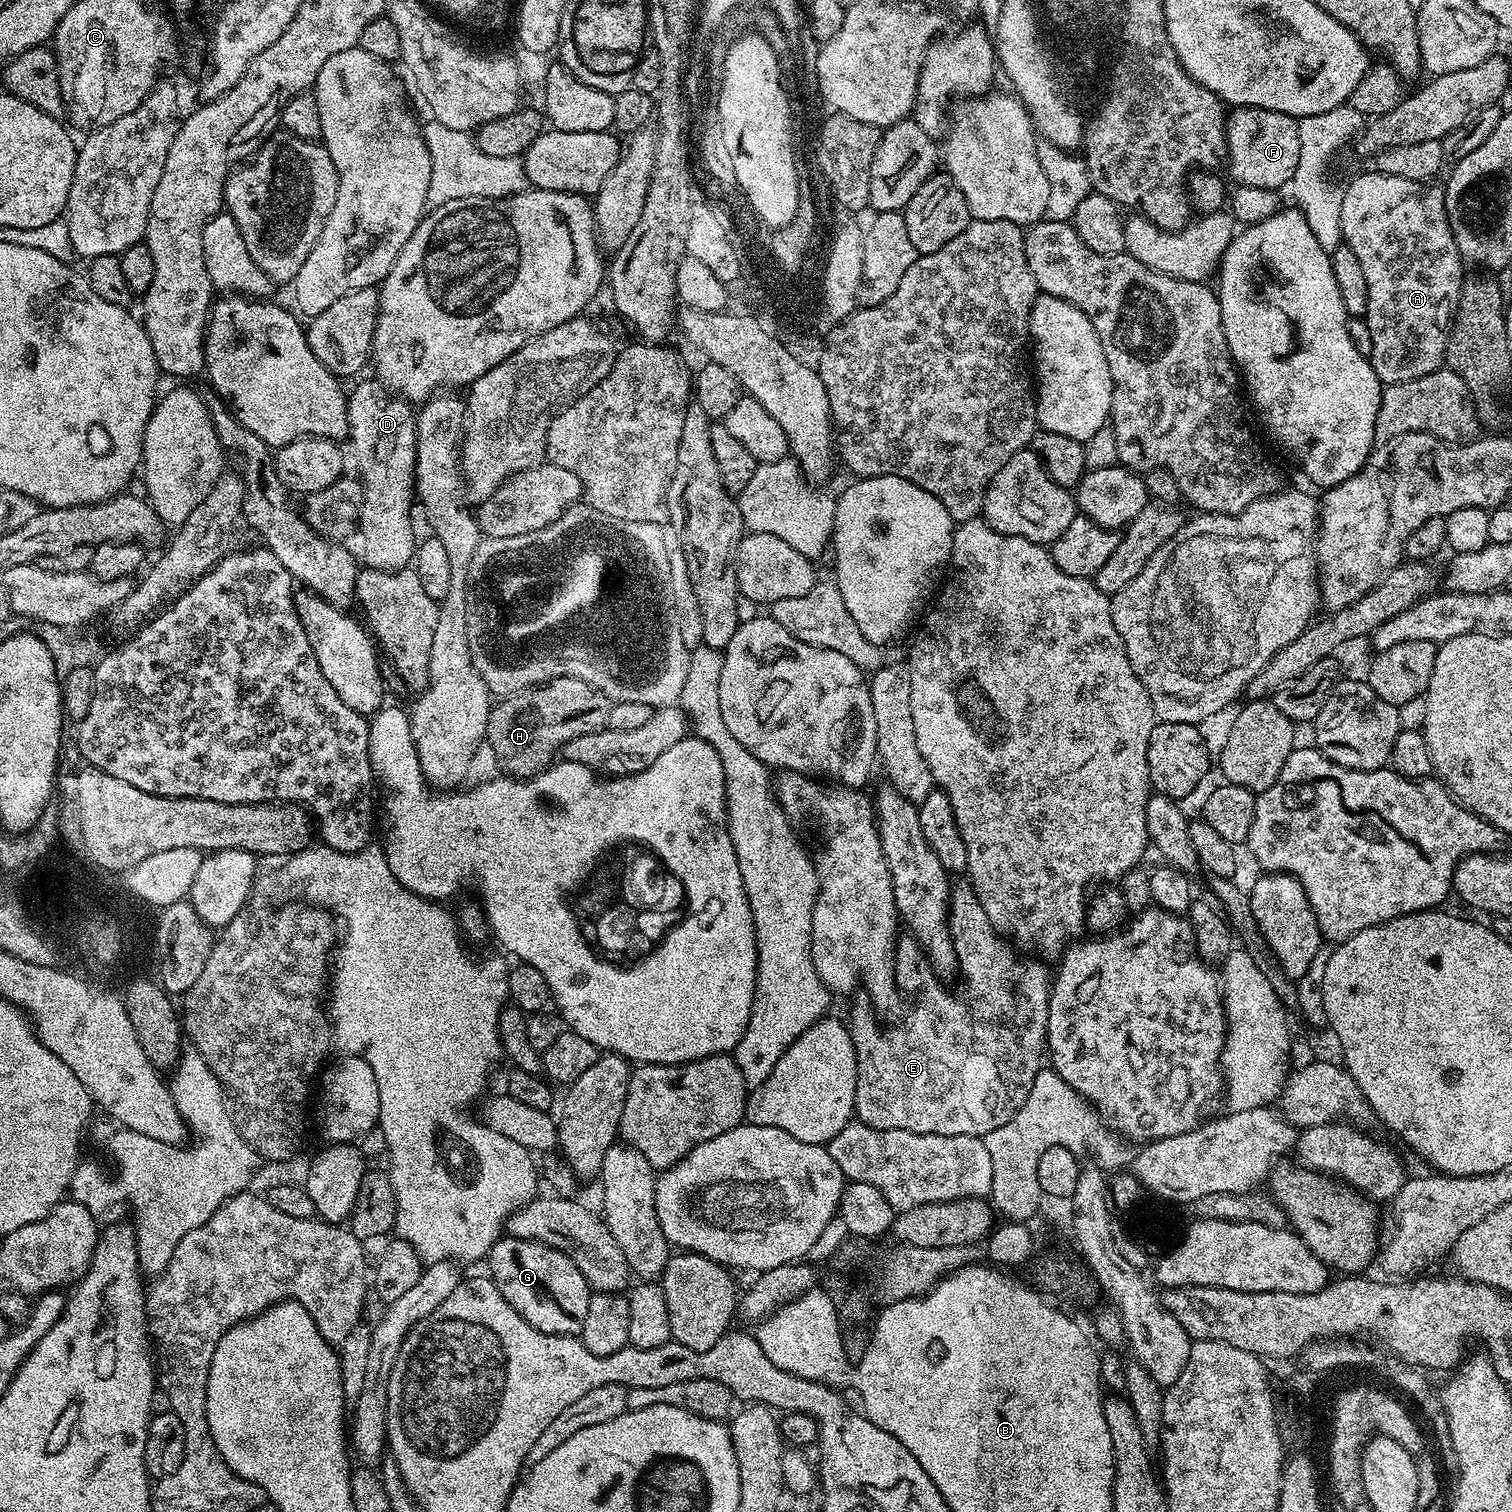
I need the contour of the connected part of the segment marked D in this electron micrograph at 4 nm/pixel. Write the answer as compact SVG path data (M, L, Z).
M369 378L357 386L348 397L348 434L352 440L352 452L360 463L358 479L364 486L364 497L360 507L358 536L364 539L363 563L369 568L381 568L394 572L413 563L416 555L418 535L412 529L412 504L414 508L414 489L416 487L416 418L413 405L403 396L388 391L383 384Z

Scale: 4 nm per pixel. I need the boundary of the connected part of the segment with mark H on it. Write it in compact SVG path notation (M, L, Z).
M556 677L524 692L505 696L488 714L487 743L503 771L513 778L531 778L557 759L570 738L599 732L608 723L610 701L606 694L578 677Z

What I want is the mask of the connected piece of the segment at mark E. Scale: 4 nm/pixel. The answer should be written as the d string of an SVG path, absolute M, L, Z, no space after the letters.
M958 882L952 884L952 899L948 901L948 928L952 932L952 941L956 951L956 967L958 976L964 979L964 985L957 992L951 992L947 988L945 981L937 976L932 965L928 963L927 956L924 955L924 949L920 947L911 934L904 934L896 941L894 949L894 959L892 965L896 971L897 989L908 999L908 1013L904 1016L901 1024L896 1024L893 1028L883 1028L880 1024L872 1021L874 1015L873 1009L867 1003L856 1004L848 1012L846 1025L850 1038L853 1040L854 1054L857 1058L857 1092L855 1119L863 1124L869 1124L875 1128L897 1128L898 1130L910 1130L918 1134L962 1134L963 1136L979 1136L981 1138L993 1132L998 1126L1010 1122L1014 1114L1026 1102L1030 1086L1034 1082L1036 1073L1042 1067L1042 1061L1046 1056L1046 1045L1048 1035L1046 1034L1046 1022L1048 1021L1048 989L1050 987L1050 972L1044 969L1043 964L1038 960L1024 960L1016 956L1017 949L986 918L986 910L982 910L982 902L978 902L976 892L972 889L971 883Z

